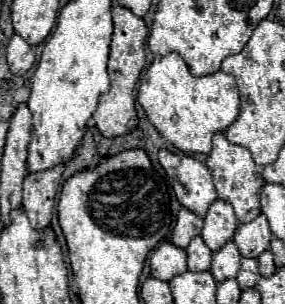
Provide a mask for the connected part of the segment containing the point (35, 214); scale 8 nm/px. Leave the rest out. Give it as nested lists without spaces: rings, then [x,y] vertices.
[[[59,163],[53,169],[25,175],[23,209],[35,229],[43,229],[51,223],[55,193],[57,193],[57,185],[63,169],[65,169],[65,163]]]

